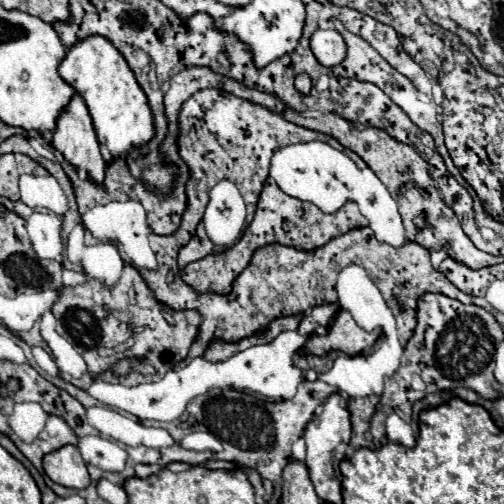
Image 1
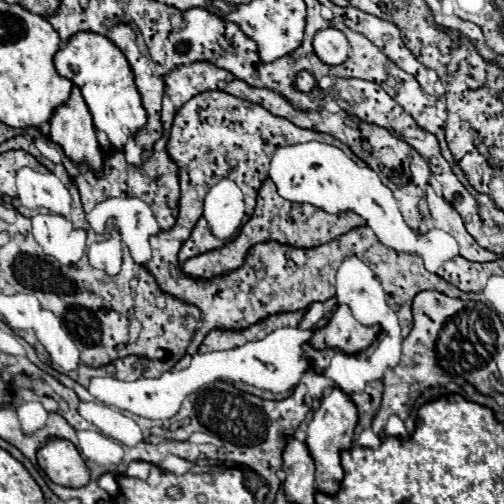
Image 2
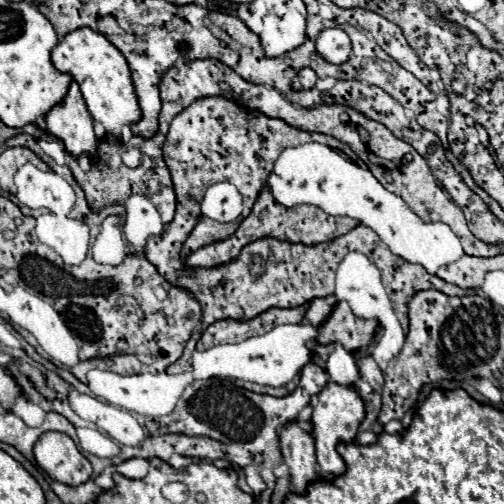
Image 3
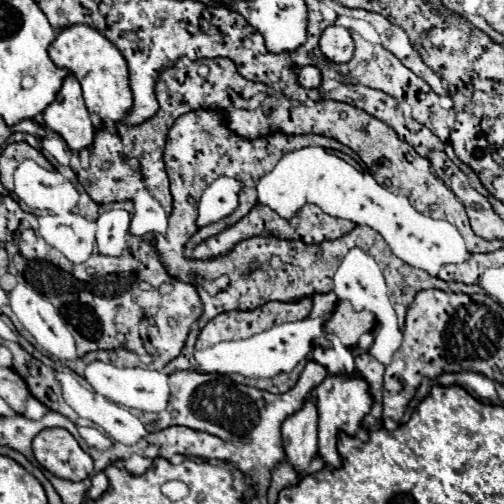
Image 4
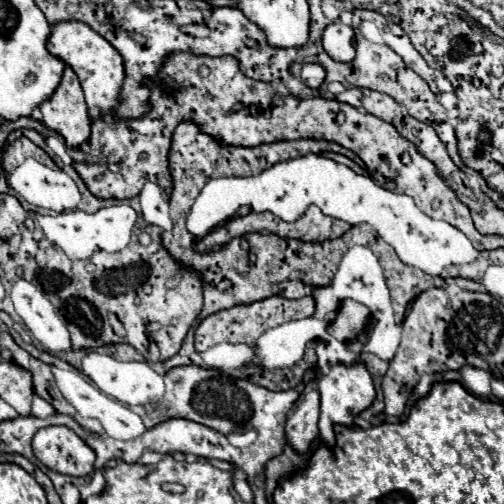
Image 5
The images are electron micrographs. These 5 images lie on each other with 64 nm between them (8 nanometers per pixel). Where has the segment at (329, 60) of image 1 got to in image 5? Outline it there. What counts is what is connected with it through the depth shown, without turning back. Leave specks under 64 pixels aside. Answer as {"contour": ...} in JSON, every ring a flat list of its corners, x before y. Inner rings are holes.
{"contour":[[330,24,322,34,322,46,326,54,336,62,350,62,354,58,354,30,346,24]]}

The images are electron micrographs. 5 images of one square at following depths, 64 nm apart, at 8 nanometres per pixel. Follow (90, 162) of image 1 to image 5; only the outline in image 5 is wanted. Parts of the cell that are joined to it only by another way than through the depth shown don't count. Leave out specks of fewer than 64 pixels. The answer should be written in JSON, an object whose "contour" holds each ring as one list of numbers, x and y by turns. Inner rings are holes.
{"contour":[[72,68,64,70,60,86,50,100,40,104,40,112,44,116,42,122,50,130,62,134,68,148,80,148,80,144,90,138,92,120,86,112,84,92]]}

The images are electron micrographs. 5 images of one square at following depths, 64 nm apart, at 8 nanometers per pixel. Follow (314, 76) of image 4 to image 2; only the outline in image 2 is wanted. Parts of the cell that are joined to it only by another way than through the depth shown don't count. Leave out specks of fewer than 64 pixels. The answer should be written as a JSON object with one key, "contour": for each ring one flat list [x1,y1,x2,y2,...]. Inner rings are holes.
{"contour":[[300,72,300,74,296,76,296,88,298,88,298,90,310,92,314,86,316,86,316,80,314,80,314,76,312,76,310,72]]}

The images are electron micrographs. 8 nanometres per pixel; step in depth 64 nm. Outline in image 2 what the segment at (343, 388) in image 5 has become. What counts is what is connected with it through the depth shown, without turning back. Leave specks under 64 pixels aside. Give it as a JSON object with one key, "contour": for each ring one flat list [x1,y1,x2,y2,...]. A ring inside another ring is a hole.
{"contour":[[332,388,320,402,320,408,314,410,314,416,308,424,308,436,306,436,306,446,308,452,314,460,316,466,316,490,328,496,334,496,340,488,344,470,340,466,340,452,350,448,352,442,352,434,354,434,354,426,358,422,358,412,356,406,352,404,350,396,340,392,340,388]]}

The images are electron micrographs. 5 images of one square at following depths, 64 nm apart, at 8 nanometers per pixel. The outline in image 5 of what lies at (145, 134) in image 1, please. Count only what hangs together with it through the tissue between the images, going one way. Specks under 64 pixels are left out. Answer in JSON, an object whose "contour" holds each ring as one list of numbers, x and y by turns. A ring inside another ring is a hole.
{"contour":[[60,22,52,26,48,52,76,72,88,106,96,106,102,114,112,114,116,110,124,82,124,62,120,52,108,40,82,22]]}

